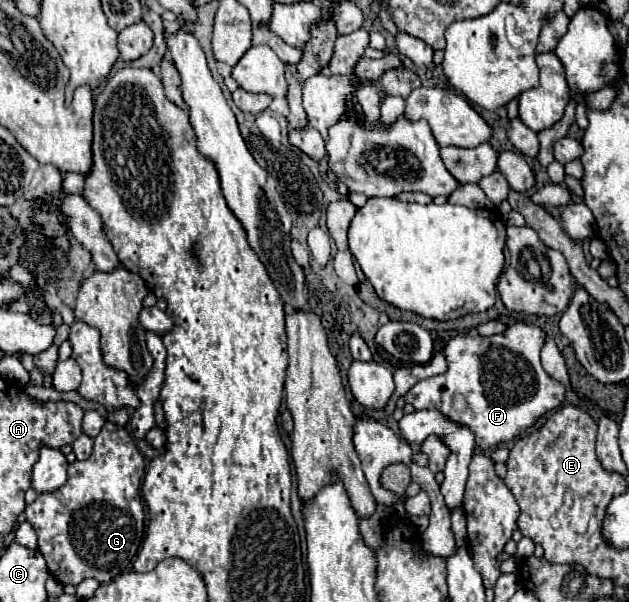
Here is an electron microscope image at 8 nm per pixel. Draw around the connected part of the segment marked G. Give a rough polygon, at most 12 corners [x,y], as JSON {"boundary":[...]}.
{"boundary":[[106,419],[26,505],[62,585],[110,583],[144,539],[144,455]]}

